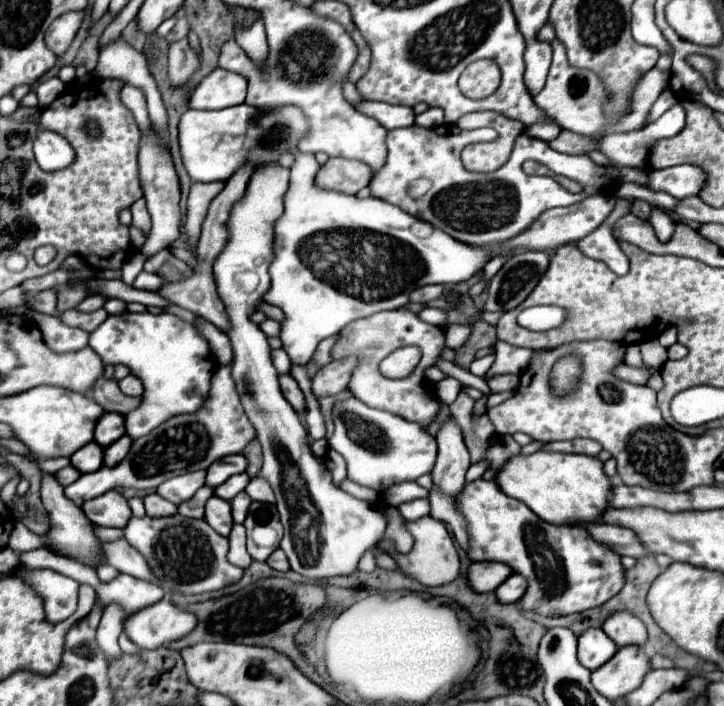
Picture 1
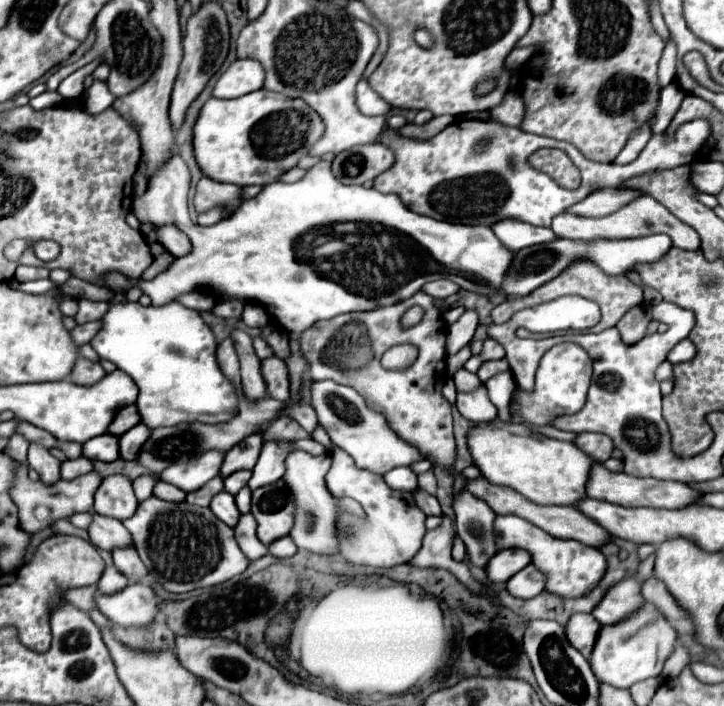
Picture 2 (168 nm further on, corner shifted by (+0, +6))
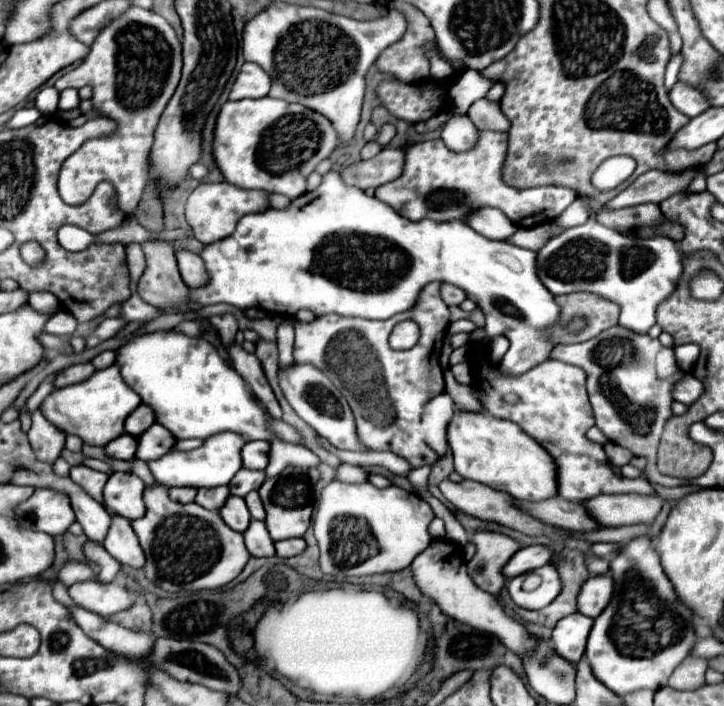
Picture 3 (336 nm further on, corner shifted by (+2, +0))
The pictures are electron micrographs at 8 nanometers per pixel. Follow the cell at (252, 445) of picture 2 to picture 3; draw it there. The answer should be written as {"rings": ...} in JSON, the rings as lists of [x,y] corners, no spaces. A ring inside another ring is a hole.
{"rings":[[[248,441],[242,447],[242,467],[244,469],[266,469],[268,465],[268,443]]]}

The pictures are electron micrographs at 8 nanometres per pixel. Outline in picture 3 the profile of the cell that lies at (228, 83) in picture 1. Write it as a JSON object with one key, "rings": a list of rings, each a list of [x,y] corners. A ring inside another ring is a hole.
{"rings":[[[244,63],[232,89],[228,99],[230,101],[238,101],[238,99],[258,99],[258,97],[266,97],[270,91],[270,77],[266,75],[266,71],[262,71],[256,63]]]}

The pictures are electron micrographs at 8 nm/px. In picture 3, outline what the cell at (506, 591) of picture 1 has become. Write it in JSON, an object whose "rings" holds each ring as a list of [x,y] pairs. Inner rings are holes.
{"rings":[[[544,565],[536,571],[540,575],[540,585],[532,591],[524,591],[522,589],[522,583],[524,583],[524,577],[526,575],[518,575],[514,579],[508,581],[508,591],[510,591],[510,597],[512,601],[522,607],[522,609],[542,609],[546,607],[548,603],[554,601],[554,597],[560,593],[560,577],[558,577],[558,571],[556,567],[552,565]]]}

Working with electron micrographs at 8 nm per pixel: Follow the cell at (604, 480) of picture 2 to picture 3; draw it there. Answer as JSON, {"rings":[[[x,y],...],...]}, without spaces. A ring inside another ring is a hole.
{"rings":[[[470,341],[468,361],[474,365],[474,385],[486,411],[498,419],[510,419],[534,437],[558,465],[558,495],[570,501],[588,501],[598,495],[654,495],[646,479],[626,479],[604,455],[602,445],[586,439],[586,431],[594,425],[592,407],[586,395],[586,373],[562,361],[544,361],[520,377],[504,377],[486,357],[486,349],[476,349],[478,343]]]}

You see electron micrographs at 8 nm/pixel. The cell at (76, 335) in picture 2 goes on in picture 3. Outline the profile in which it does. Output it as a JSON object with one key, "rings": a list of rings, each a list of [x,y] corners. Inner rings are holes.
{"rings":[[[104,319],[88,337],[86,337],[86,349],[96,347],[98,343],[114,337],[118,333],[118,329],[122,329],[126,325],[126,321],[122,319]]]}

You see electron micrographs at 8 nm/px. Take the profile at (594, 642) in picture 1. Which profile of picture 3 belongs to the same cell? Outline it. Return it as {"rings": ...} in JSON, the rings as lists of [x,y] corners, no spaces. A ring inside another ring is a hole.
{"rings":[[[572,613],[558,621],[552,631],[552,645],[564,659],[578,663],[586,651],[586,639],[592,629],[592,619],[580,613]]]}

